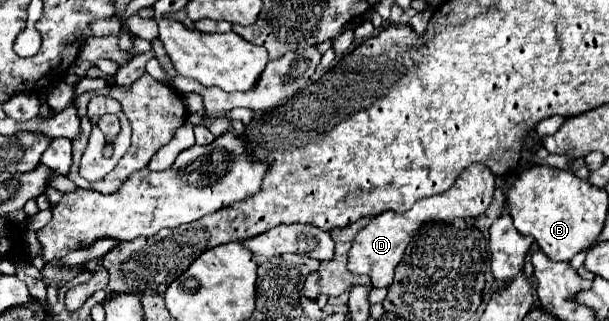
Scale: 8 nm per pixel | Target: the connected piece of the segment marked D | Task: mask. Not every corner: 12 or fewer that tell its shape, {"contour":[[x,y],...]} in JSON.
{"contour":[[469,165],[457,183],[409,211],[361,229],[349,271],[389,287],[403,251],[427,221],[479,217],[495,175]]}

